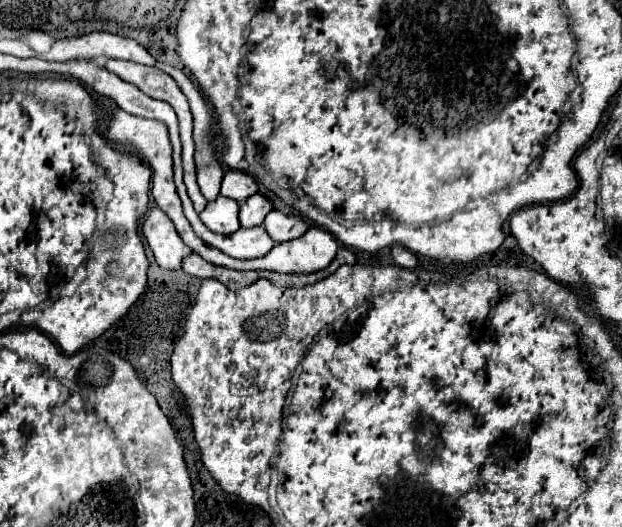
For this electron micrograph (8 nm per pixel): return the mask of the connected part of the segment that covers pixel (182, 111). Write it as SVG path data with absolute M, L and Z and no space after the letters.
M108 60L106 62L106 68L114 74L118 74L122 80L138 86L144 94L150 94L152 98L158 98L158 100L164 100L168 102L176 116L178 116L178 122L180 122L180 142L182 142L182 168L184 168L184 184L188 188L188 196L194 204L194 210L200 214L204 208L206 208L206 198L200 194L200 188L196 184L196 166L194 166L194 142L192 142L192 114L190 114L190 108L188 108L188 100L186 96L182 94L182 90L178 88L178 84L174 82L172 76L168 76L166 72L154 68L154 66L144 66L144 64L138 64L138 62L124 62L124 60Z

